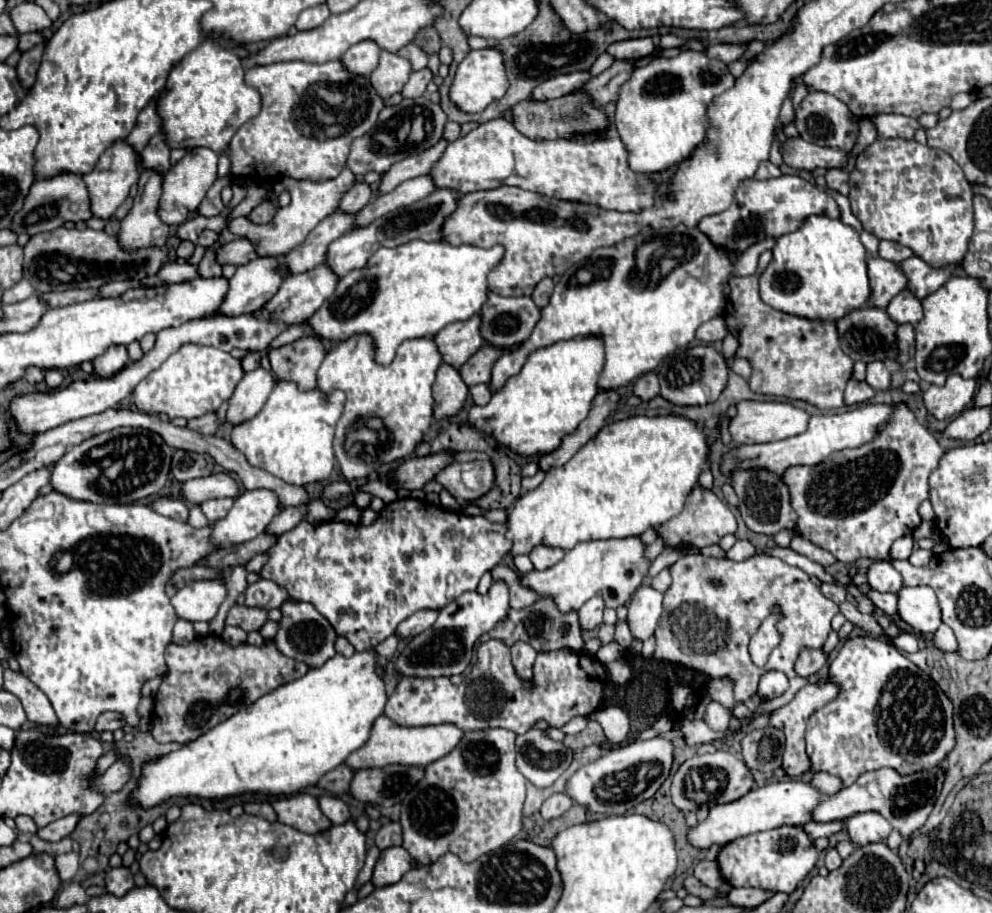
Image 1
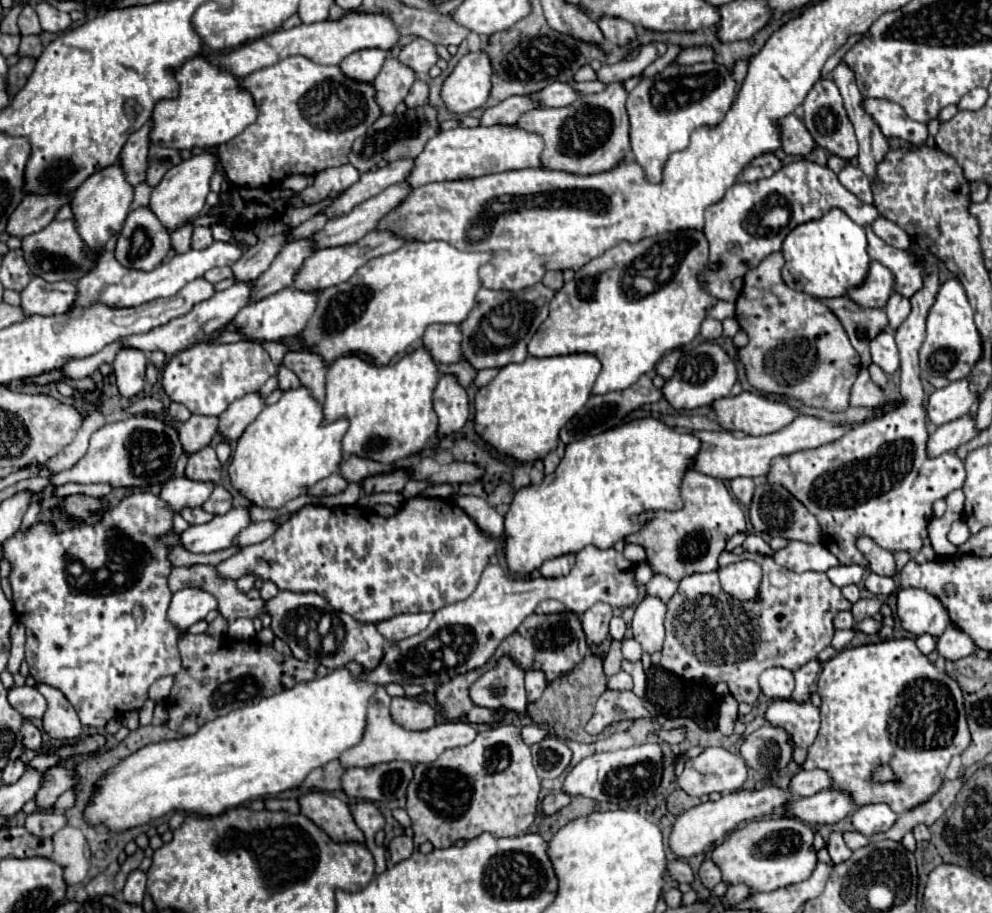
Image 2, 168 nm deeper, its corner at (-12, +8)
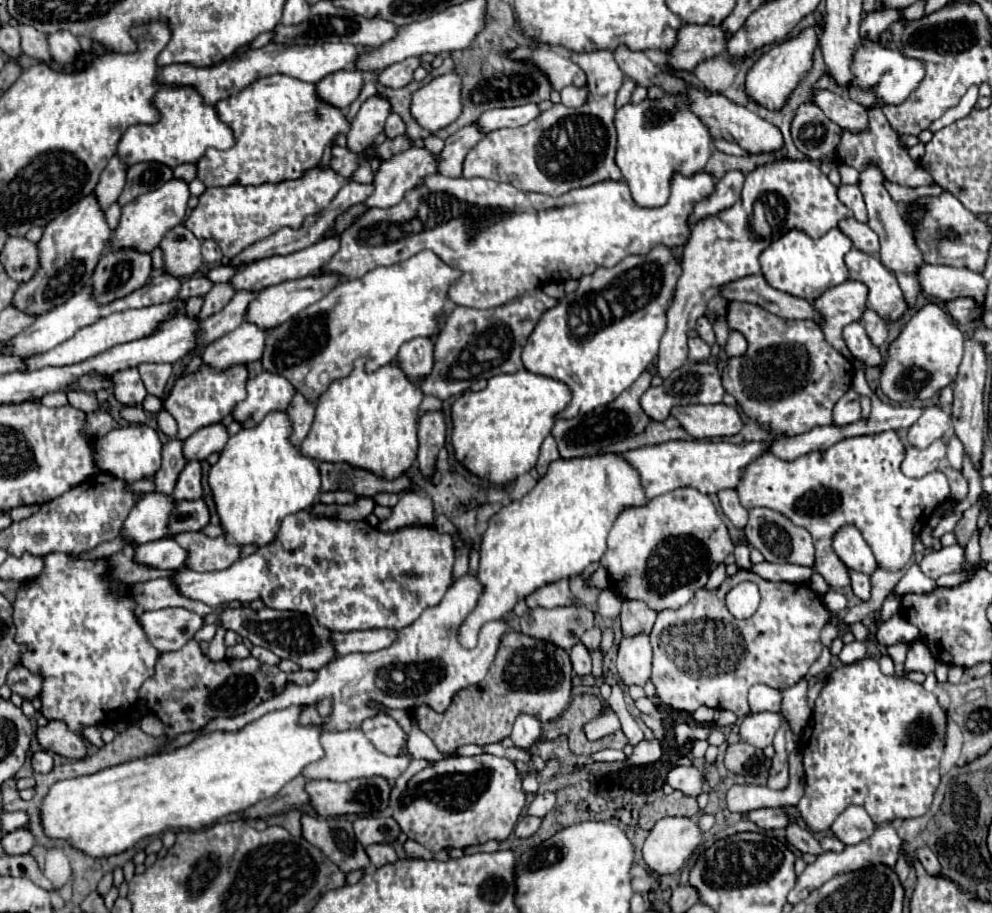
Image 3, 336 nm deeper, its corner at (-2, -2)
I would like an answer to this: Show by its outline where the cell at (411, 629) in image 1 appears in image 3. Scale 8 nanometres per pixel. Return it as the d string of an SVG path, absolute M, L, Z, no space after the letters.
M355 630L331 634L331 642L335 646L337 656L345 656L351 652L375 652L391 646L395 638L397 630Z

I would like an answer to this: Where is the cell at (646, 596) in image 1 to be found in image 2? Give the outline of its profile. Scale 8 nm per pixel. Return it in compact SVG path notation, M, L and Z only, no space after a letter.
M645 596L635 608L633 616L633 638L641 644L643 652L657 652L663 646L665 638L665 620L667 604L657 596Z

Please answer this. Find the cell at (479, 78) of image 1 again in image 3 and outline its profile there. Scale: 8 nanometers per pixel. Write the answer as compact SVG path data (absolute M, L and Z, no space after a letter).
M455 72L443 74L411 94L411 116L427 132L437 132L461 114L461 78Z

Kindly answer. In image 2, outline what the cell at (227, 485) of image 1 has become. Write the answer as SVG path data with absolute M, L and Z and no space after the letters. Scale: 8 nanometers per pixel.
M187 476L171 478L169 482L163 484L161 488L161 498L175 510L179 512L185 506L203 506L205 500L211 496L213 488L217 484L213 482L197 482Z

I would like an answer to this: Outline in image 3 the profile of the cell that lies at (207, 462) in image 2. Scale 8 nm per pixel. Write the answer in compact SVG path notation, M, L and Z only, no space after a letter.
M187 462L183 472L179 474L179 480L173 490L175 500L197 500L201 498L201 464L199 462Z

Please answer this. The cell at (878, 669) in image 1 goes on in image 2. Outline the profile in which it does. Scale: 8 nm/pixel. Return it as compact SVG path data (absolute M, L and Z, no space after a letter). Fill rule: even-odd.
M911 638L879 640L841 650L823 664L823 672L817 680L817 694L821 696L821 730L809 748L803 768L827 770L833 776L831 786L853 792L853 800L861 806L885 802L893 812L901 812L929 800L941 788L951 758L961 754L971 742L959 684L945 672L939 672L935 664L917 650ZM883 762L891 764L901 784L869 784L873 768Z

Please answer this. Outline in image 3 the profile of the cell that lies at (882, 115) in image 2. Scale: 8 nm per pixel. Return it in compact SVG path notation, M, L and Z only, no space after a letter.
M813 90L809 102L819 106L829 120L845 130L863 130L863 126L867 126L867 108L829 90Z

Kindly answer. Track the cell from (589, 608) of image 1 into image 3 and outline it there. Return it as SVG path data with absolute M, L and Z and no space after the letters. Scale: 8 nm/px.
M583 644L575 646L569 656L571 656L573 672L577 676L589 676L591 674L591 656L589 656L589 652L587 652L587 648Z

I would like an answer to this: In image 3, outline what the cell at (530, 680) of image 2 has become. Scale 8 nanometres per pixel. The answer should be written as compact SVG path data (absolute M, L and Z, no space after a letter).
M521 714L513 726L511 732L511 740L515 744L515 748L519 750L531 750L535 744L539 744L543 734L541 722L537 718L531 718L527 714Z

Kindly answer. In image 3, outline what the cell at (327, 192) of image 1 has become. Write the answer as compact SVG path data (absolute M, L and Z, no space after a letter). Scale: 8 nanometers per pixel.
M215 284L205 296L203 296L203 306L197 314L199 320L205 320L213 314L217 314L219 310L223 310L223 306L233 298L233 288L229 284Z

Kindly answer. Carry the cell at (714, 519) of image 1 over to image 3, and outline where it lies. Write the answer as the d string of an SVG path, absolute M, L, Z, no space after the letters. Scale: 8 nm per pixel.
M677 488L643 506L621 510L599 566L609 572L609 580L621 598L641 600L651 610L663 612L685 606L733 548L729 530L711 498L695 488Z

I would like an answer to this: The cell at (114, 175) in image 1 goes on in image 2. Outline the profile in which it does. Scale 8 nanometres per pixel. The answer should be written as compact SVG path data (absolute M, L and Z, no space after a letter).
M115 162L113 166L103 168L99 172L95 172L93 176L89 176L89 180L85 180L85 184L81 184L75 190L73 204L71 204L81 238L91 248L103 248L105 242L123 228L131 202L133 202L133 186L127 182L127 174L125 174L121 162Z

